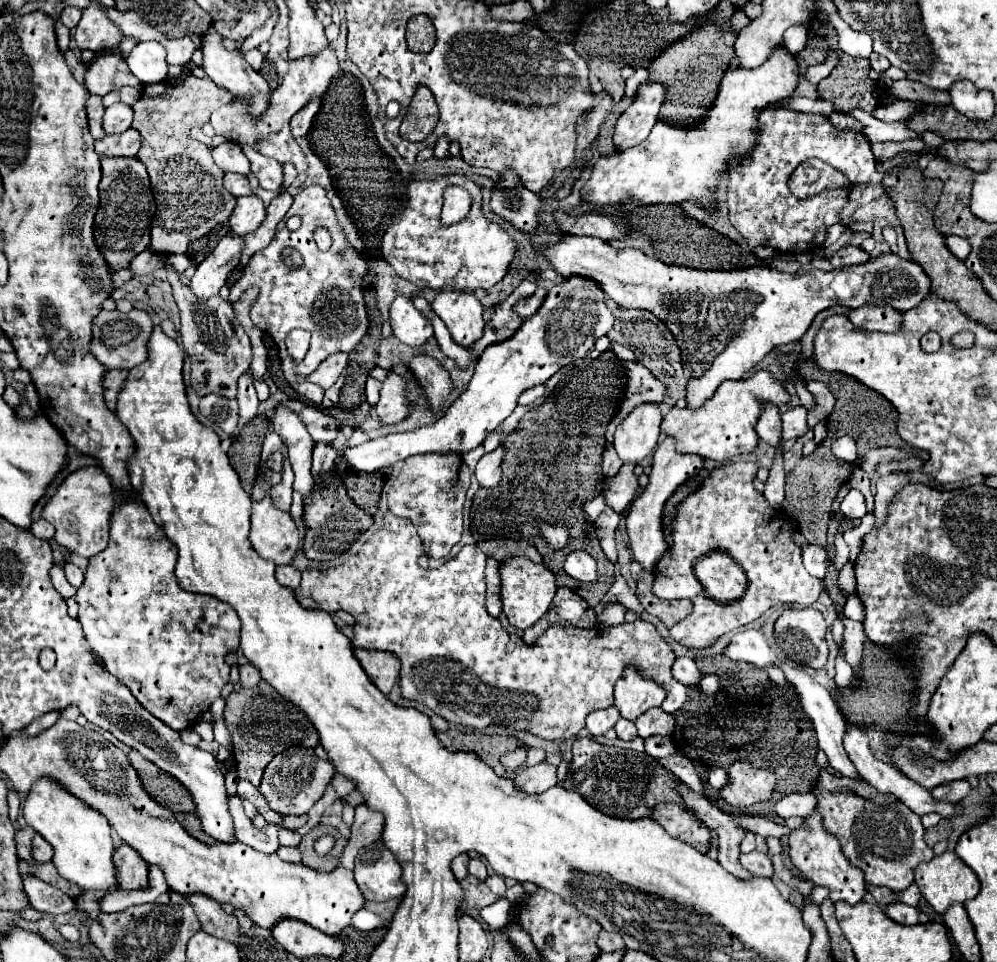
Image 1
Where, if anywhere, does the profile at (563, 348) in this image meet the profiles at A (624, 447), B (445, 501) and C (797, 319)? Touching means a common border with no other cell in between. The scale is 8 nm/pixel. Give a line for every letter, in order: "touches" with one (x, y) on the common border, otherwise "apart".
A: apart
B: touches (434, 453)
C: touches (588, 278)

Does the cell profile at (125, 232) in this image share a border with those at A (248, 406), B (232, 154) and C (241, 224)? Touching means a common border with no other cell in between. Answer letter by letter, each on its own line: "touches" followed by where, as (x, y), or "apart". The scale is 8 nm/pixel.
A: apart
B: apart
C: apart

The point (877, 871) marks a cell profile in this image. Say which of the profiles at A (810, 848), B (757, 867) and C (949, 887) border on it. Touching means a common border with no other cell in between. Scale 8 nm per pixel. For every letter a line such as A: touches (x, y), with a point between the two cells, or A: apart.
A: touches (840, 846)
B: apart
C: touches (919, 864)

